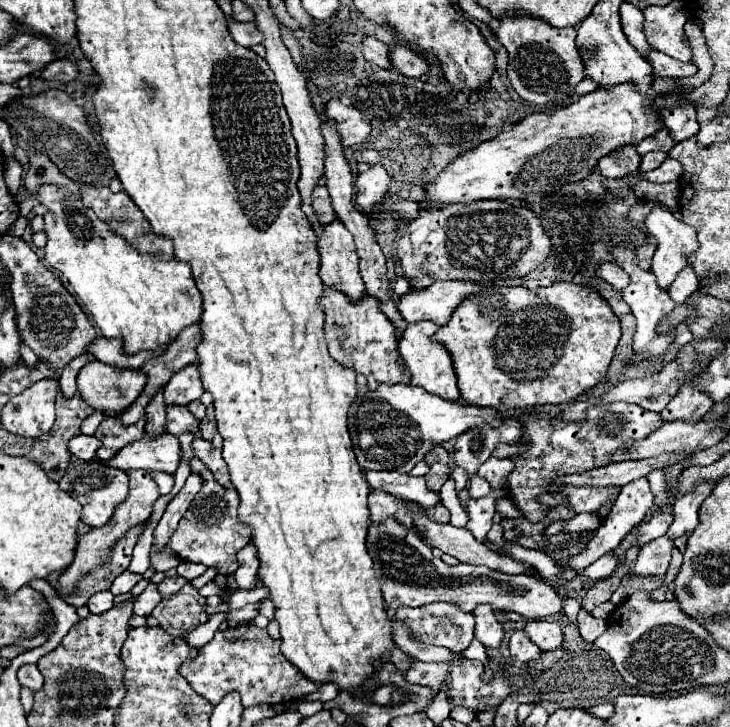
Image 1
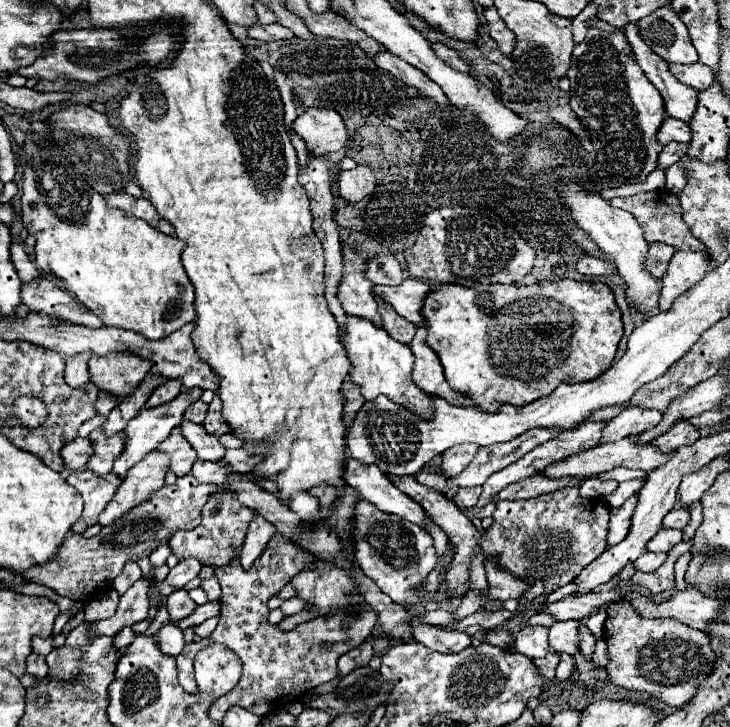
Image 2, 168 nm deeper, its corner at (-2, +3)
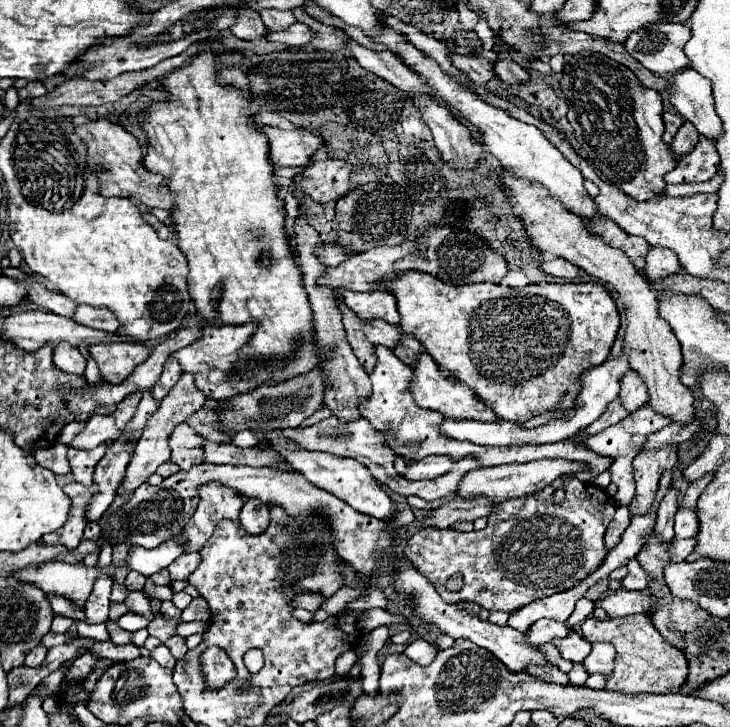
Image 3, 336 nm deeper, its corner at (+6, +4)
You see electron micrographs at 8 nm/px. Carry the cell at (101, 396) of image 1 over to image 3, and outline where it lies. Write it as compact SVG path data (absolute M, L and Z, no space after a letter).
M118 341L118 343L96 343L88 347L92 359L100 367L100 375L108 383L124 381L142 361L148 359L150 351L146 345L136 341Z

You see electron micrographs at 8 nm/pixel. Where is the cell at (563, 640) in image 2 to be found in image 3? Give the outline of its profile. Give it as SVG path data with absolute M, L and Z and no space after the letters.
M570 633L566 639L554 639L552 643L560 649L560 655L572 663L582 663L592 649L592 645L578 633Z

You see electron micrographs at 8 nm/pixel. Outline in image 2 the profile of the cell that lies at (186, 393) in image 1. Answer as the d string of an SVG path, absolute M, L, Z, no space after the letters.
M190 388L190 390L182 392L180 396L176 396L174 400L170 400L170 402L166 402L166 404L162 404L162 406L148 408L148 410L144 408L140 414L136 414L136 418L132 418L132 420L128 422L126 430L124 430L126 436L128 436L128 440L126 440L126 448L124 448L122 456L120 456L120 458L116 460L116 464L114 464L114 472L116 472L120 478L124 478L126 472L128 472L136 462L140 462L148 452L156 450L158 444L170 434L170 430L180 424L180 420L182 420L182 416L184 416L184 410L186 410L192 402L196 402L200 396L202 396L202 390L200 390L200 388Z

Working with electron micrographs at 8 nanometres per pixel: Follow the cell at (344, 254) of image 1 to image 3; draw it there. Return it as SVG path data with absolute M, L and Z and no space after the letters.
M340 307L344 315L344 329L346 339L354 351L354 355L360 359L364 371L370 371L376 365L376 353L374 349L378 345L384 345L388 349L396 347L396 339L400 339L400 329L396 331L394 325L388 325L380 319L374 319L370 323L362 323L348 307Z

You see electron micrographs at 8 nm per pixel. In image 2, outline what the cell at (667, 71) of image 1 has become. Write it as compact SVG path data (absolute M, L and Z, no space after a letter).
M696 62L696 64L670 64L668 66L670 72L682 82L682 84L688 84L696 90L704 90L708 88L712 82L714 82L714 74L708 66Z

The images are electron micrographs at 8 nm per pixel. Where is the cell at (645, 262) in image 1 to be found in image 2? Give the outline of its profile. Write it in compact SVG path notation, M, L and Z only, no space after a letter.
M652 242L650 244L650 250L648 250L648 258L646 258L646 268L648 272L654 276L654 278L662 278L664 272L666 272L666 266L668 266L668 260L672 258L676 250L668 244L662 244L662 242Z

